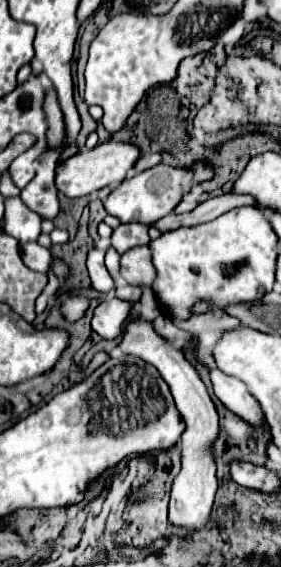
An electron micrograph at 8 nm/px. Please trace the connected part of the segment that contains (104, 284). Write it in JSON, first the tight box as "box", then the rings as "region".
{"box":[88,249,116,293],"region":[[[92,249],[88,253],[88,273],[92,279],[94,291],[98,291],[98,293],[114,293],[116,291],[116,283],[104,265],[104,251]]]}

